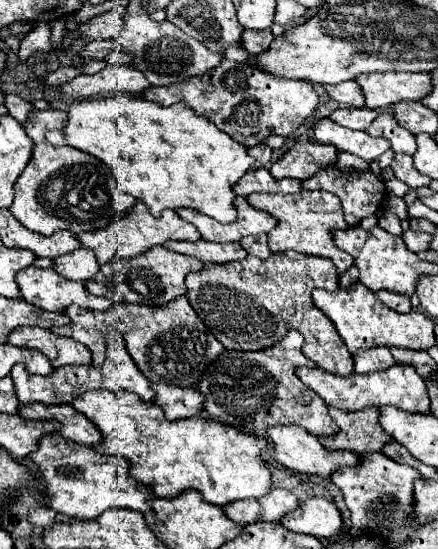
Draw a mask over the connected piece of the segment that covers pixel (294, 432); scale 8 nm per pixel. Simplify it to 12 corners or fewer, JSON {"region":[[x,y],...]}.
{"region":[[299,426],[267,430],[273,458],[289,470],[331,480],[361,456],[329,450]]}

